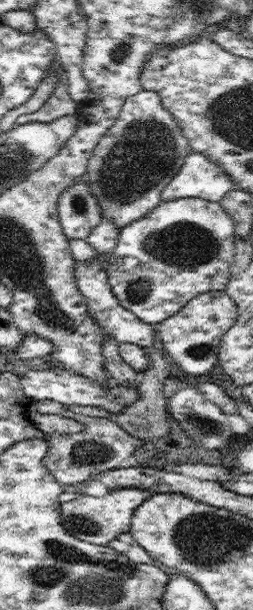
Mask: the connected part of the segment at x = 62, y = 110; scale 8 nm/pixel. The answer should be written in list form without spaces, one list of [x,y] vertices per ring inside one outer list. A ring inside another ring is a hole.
[[[57,59],[50,63],[47,73],[58,76],[55,91],[43,105],[43,109],[27,115],[25,120],[30,123],[51,123],[63,116],[76,115],[79,112],[79,104],[71,99],[68,92],[69,78],[66,70]]]

